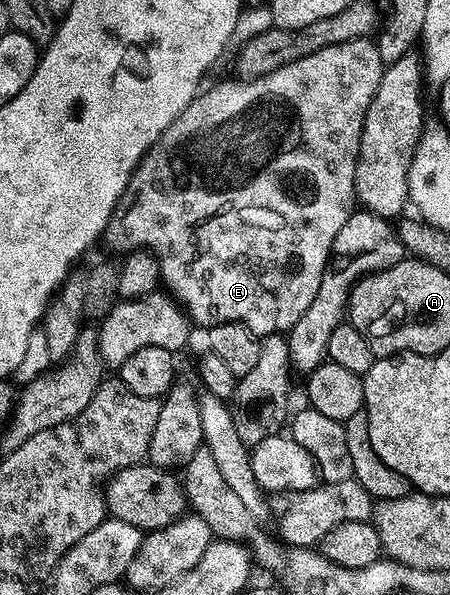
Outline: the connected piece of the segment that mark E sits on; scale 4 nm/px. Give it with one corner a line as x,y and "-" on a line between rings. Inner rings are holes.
366,37
327,45
258,79
232,81
233,83
225,83
222,87
213,87
210,91
202,90
141,159
140,166
133,172
133,177
125,190
125,196
113,212
113,220
109,222
107,232
108,238
126,243
126,248
129,249
152,249
161,262
164,284
167,287
169,285
168,290
187,310
194,324
202,323
205,329
209,329
215,323
241,323
258,337
292,331
299,317
303,317
303,313
311,309
311,301
315,301
315,293
319,293
319,281
323,281
325,266
329,264
331,245
339,229
343,229
347,217
355,210
355,169
363,121
367,117
367,109
371,109
371,101
379,89
379,81
385,68
386,64
382,63
379,57
376,42

